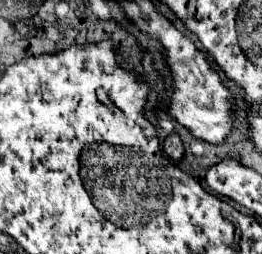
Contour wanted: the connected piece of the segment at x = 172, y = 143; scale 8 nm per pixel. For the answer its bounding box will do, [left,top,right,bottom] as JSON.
[164,133,184,161]

